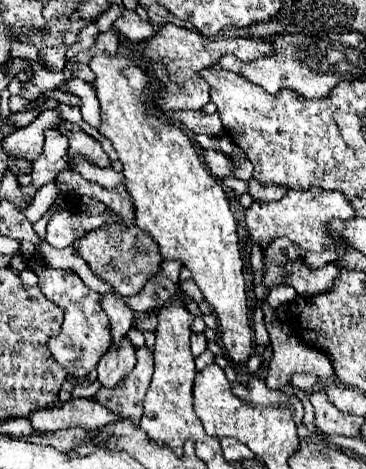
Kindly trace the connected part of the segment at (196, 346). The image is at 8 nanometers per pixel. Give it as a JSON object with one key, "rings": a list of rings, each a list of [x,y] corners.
{"rings":[[[191,334],[191,352],[193,356],[199,356],[201,352],[207,350],[207,340],[205,340],[205,334]]]}

